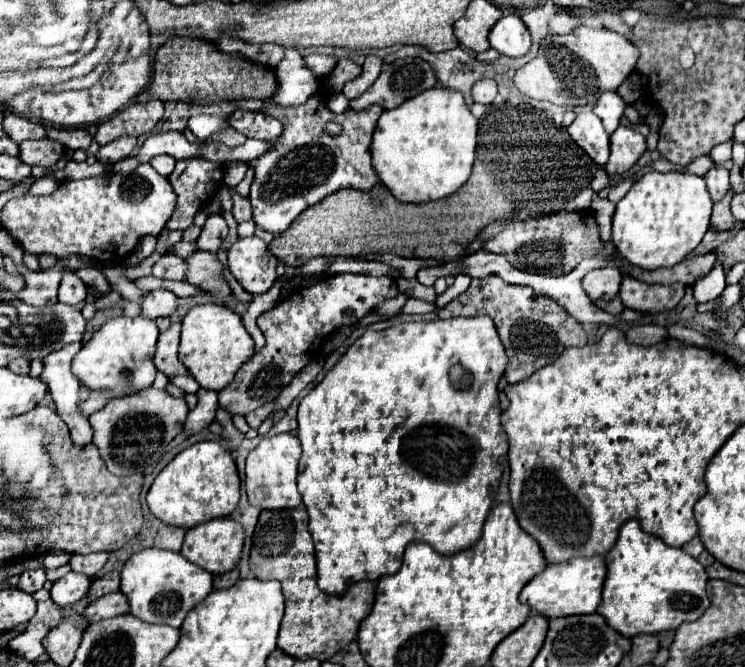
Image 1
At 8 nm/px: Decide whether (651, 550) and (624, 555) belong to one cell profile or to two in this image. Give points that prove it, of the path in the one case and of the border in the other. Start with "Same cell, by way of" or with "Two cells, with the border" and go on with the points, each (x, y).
Same cell, by way of (651, 559), (631, 559)

